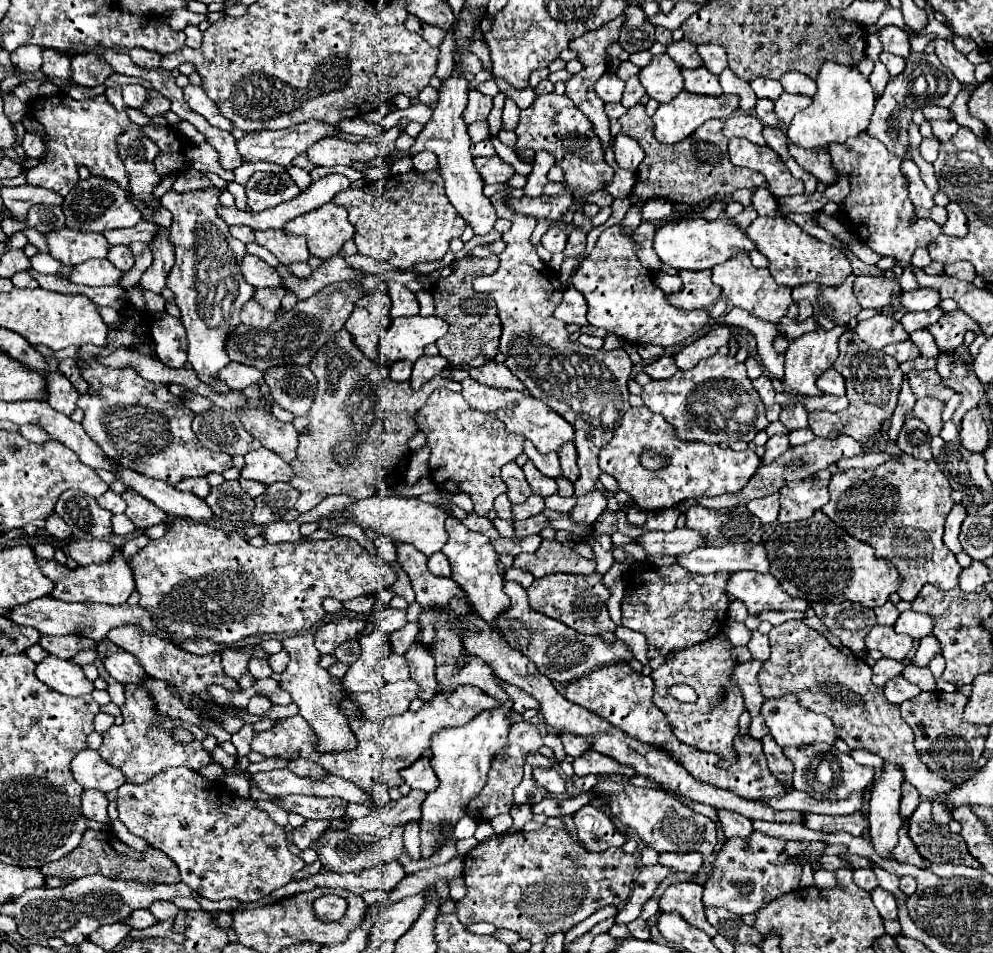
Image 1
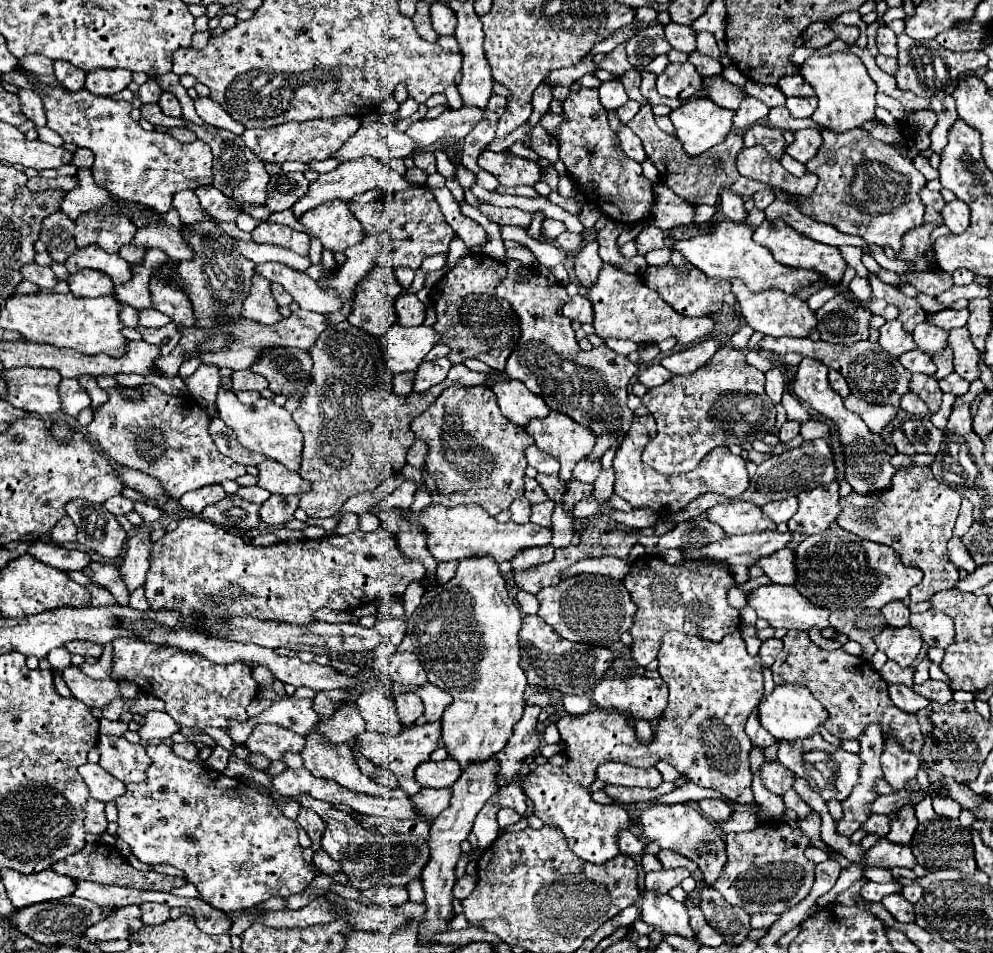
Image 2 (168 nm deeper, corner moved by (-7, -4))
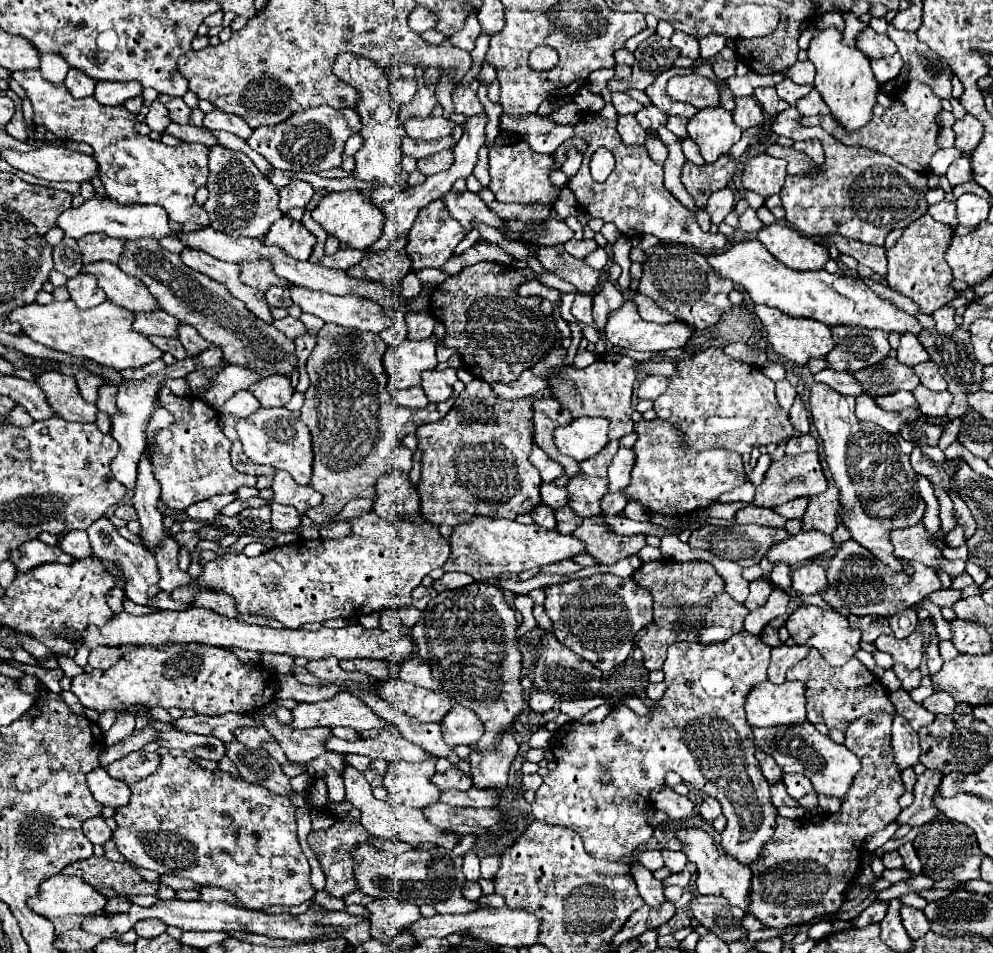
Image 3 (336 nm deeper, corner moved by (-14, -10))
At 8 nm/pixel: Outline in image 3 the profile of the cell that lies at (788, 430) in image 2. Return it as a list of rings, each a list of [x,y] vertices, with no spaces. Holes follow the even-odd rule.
[[[796,396],[794,404],[790,408],[790,420],[792,420],[794,428],[798,428],[802,434],[808,434],[808,430],[810,430],[810,418],[808,418],[806,402],[802,400],[802,396]]]

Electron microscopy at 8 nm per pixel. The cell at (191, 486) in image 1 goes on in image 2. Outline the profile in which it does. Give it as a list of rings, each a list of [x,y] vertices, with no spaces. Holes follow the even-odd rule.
[[[203,486],[199,490],[193,490],[193,492],[187,492],[183,494],[183,498],[179,500],[179,504],[183,504],[183,508],[195,512],[195,514],[201,514],[201,510],[209,504],[215,504],[219,500],[223,500],[227,494],[223,492],[221,486]]]

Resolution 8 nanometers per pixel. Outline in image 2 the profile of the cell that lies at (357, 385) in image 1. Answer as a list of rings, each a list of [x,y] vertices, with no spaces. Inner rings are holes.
[[[339,322],[335,326],[329,326],[315,342],[313,350],[309,352],[313,358],[313,370],[311,370],[311,386],[307,386],[307,394],[301,400],[299,408],[293,412],[293,420],[301,428],[301,434],[305,438],[303,448],[303,462],[299,474],[311,482],[311,490],[299,494],[299,508],[307,512],[309,518],[327,518],[339,512],[339,508],[345,504],[347,498],[357,496],[361,492],[373,492],[377,486],[381,486],[387,476],[401,474],[403,466],[407,464],[405,456],[409,446],[415,440],[415,434],[411,434],[411,420],[417,418],[421,412],[425,412],[435,398],[441,394],[445,386],[461,384],[465,388],[485,384],[485,374],[471,372],[463,364],[453,364],[449,376],[443,384],[437,384],[433,390],[427,390],[423,394],[409,394],[409,396],[397,396],[393,392],[393,374],[383,366],[383,354],[379,350],[379,342],[369,336],[367,332],[347,324]]]

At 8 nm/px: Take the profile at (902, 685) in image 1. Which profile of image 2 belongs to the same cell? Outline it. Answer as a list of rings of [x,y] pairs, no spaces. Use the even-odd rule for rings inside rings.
[[[899,684],[889,686],[889,696],[891,696],[891,700],[893,700],[893,704],[897,708],[901,708],[905,712],[911,712],[911,714],[915,714],[917,710],[921,710],[921,708],[925,708],[929,704],[929,700],[919,696],[917,692],[913,692],[913,688],[899,686]]]

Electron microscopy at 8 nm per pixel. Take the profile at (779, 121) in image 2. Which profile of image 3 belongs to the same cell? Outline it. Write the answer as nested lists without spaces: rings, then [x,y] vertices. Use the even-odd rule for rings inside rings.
[[[912,80],[902,90],[894,92],[892,104],[886,108],[886,112],[880,118],[874,118],[872,122],[868,122],[866,126],[862,126],[854,132],[844,130],[842,124],[838,124],[838,120],[832,118],[832,114],[802,118],[802,124],[822,126],[828,134],[832,134],[834,138],[838,138],[846,146],[864,146],[864,148],[874,150],[878,154],[890,156],[898,164],[910,166],[918,174],[926,174],[930,158],[938,150],[936,140],[938,140],[938,132],[942,128],[940,122],[936,120],[938,112],[942,112],[942,106],[940,106],[940,98],[932,92],[932,88],[918,82],[918,80]]]

